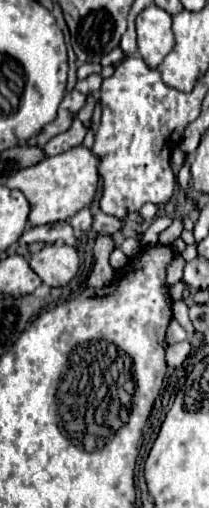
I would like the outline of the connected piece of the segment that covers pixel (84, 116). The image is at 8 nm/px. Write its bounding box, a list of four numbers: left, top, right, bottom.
[77,96,97,128]

